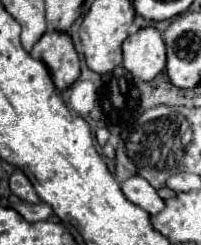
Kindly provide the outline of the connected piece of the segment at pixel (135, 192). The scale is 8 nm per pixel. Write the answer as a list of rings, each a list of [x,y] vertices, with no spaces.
[[[132,176],[132,178],[128,178],[124,184],[122,184],[122,192],[124,192],[124,196],[132,202],[132,204],[136,204],[136,206],[140,206],[140,208],[144,208],[148,214],[158,214],[166,204],[164,204],[164,200],[158,196],[158,192],[150,186],[150,182],[146,182],[146,178],[142,178],[142,176]]]

